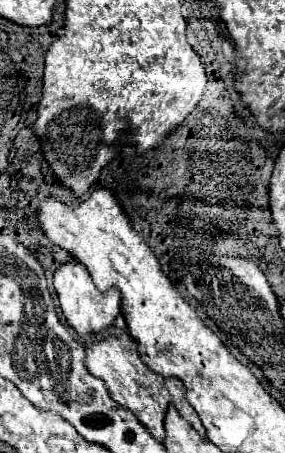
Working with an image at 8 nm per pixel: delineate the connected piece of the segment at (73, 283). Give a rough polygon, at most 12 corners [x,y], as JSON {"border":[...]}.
{"border":[[77,260],[53,286],[79,336],[105,332],[119,316],[119,292],[99,292]]}

